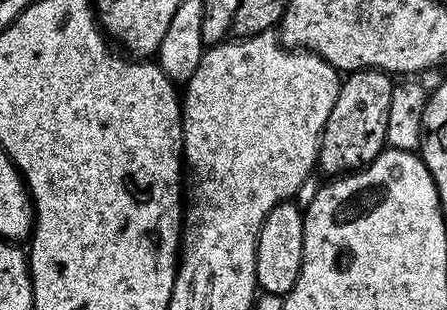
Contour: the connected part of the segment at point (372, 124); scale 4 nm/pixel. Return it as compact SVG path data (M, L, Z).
M361 69L348 72L342 78L337 103L329 111L329 119L319 138L318 172L334 179L356 169L363 169L383 152L390 127L390 105L396 82L380 69Z

